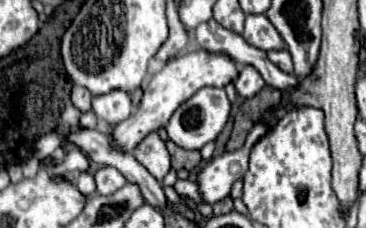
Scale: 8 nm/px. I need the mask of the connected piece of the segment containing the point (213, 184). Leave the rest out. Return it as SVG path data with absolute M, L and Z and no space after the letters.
M264 121L256 123L242 148L225 152L219 158L213 158L211 162L207 162L207 166L199 174L199 188L201 188L203 202L215 204L229 196L235 180L241 180L249 168L249 156L253 144L266 132Z

